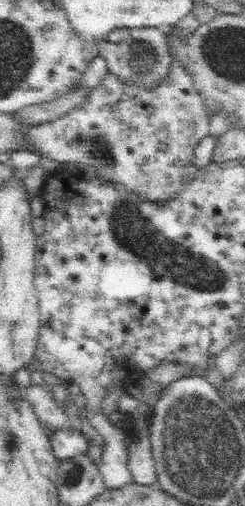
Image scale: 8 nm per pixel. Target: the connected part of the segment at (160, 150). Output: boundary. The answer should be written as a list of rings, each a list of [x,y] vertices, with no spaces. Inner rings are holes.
[[[173,65],[171,77],[165,85],[151,93],[137,88],[125,88],[116,77],[106,75],[101,85],[93,86],[87,103],[69,115],[51,123],[39,124],[31,129],[31,143],[44,159],[81,167],[95,175],[109,177],[123,183],[127,189],[137,189],[145,197],[172,196],[180,183],[190,178],[197,167],[191,165],[196,145],[208,135],[210,119],[203,109],[199,94],[195,93],[191,75],[182,67]]]

